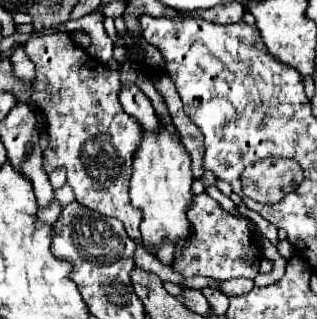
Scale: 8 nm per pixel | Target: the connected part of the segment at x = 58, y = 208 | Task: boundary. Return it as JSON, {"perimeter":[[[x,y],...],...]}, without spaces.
{"perimeter":[[[54,199],[46,209],[40,209],[40,211],[38,211],[38,219],[40,219],[42,223],[54,223],[54,221],[60,217],[60,213],[62,213],[62,205]]]}

